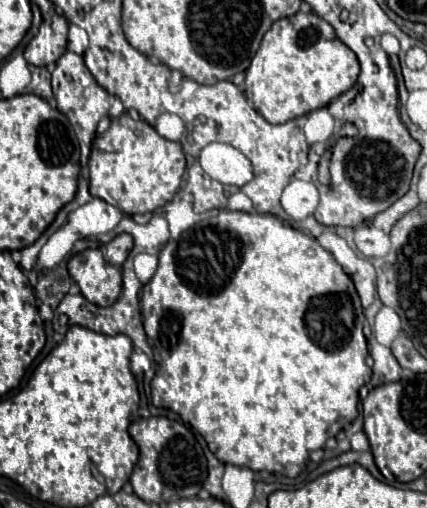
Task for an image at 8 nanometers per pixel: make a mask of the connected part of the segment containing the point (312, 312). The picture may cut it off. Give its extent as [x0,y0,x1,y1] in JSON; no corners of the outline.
[142,210,372,478]

